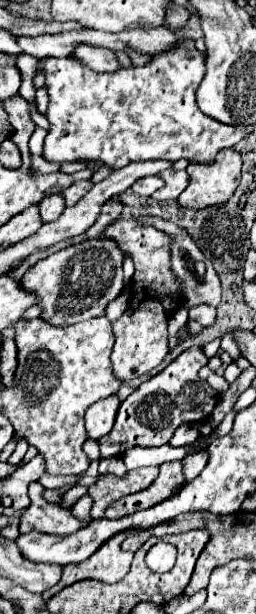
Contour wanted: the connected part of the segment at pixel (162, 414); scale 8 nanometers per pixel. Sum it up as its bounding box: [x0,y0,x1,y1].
[99,347,219,457]

